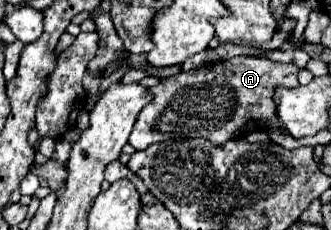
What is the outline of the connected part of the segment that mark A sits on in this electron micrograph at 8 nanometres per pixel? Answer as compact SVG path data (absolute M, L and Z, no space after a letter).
M237 56L237 58L225 60L225 62L203 64L203 66L199 66L199 68L189 70L189 72L179 72L179 74L175 74L175 76L163 78L157 86L153 86L153 88L151 88L151 92L155 94L155 98L153 98L153 100L151 100L151 102L141 110L141 114L139 114L139 118L137 118L135 126L133 126L131 136L129 136L129 144L131 144L135 150L143 150L143 148L147 148L147 146L151 146L151 144L155 144L155 142L167 142L167 140L179 140L179 138L207 138L211 144L221 146L221 144L225 144L225 142L229 142L229 140L233 140L233 138L243 138L243 136L247 136L247 134L251 134L251 132L257 132L257 130L283 130L283 132L287 132L287 128L281 128L283 124L281 124L281 120L279 120L279 116L277 116L277 104L275 104L275 100L273 100L273 94L275 94L275 88L279 88L279 86L297 88L297 86L299 86L297 72L299 72L299 68L297 68L297 66L293 66L293 64L273 62L273 60L269 60L269 58Z

